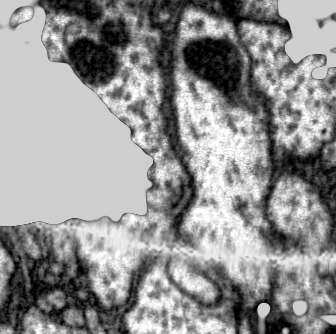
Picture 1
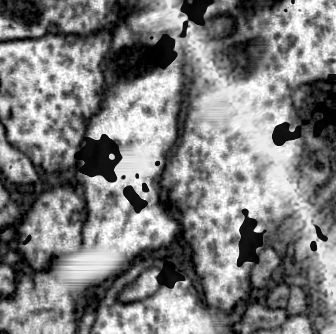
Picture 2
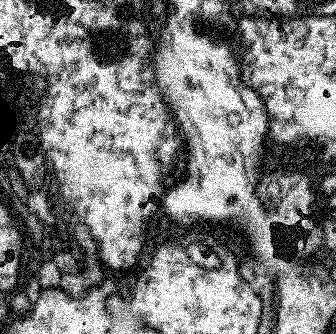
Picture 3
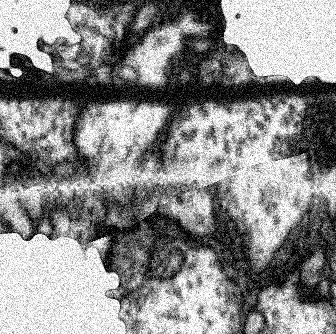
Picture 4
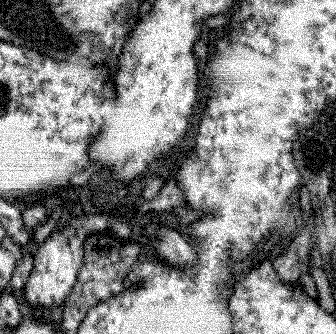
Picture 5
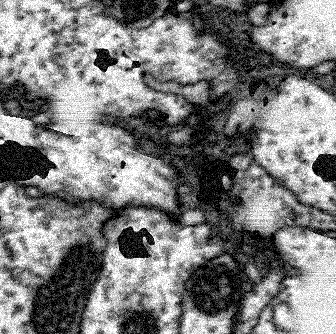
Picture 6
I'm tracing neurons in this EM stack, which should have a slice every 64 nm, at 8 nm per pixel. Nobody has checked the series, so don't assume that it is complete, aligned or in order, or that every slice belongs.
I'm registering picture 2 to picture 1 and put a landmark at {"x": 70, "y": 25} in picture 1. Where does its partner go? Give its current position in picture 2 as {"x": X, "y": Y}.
{"x": 271, "y": 18}

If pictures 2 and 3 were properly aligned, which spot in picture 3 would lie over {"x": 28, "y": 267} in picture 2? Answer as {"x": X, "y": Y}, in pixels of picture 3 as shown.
{"x": 321, "y": 241}

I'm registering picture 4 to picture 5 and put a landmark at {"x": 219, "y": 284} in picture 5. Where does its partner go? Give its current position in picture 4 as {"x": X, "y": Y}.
{"x": 248, "y": 286}

